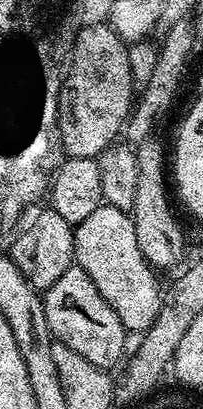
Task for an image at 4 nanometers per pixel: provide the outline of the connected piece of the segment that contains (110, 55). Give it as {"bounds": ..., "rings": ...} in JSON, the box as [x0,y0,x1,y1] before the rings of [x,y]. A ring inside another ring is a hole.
{"bounds":[63,23,134,158],"rings":[[[96,23],[93,29],[80,36],[75,68],[64,89],[63,128],[68,149],[79,157],[98,158],[121,136],[133,104],[134,86],[128,45],[112,30],[111,25]]]}

